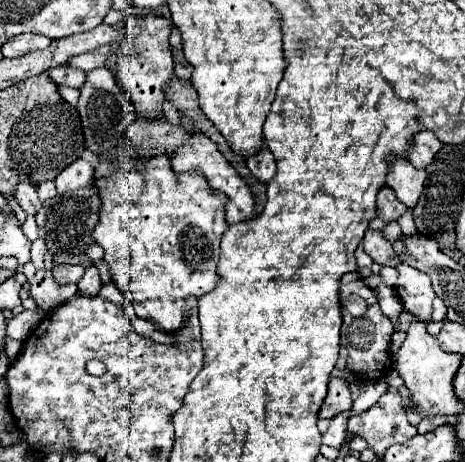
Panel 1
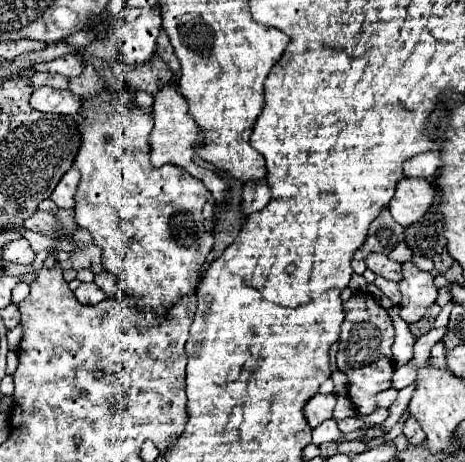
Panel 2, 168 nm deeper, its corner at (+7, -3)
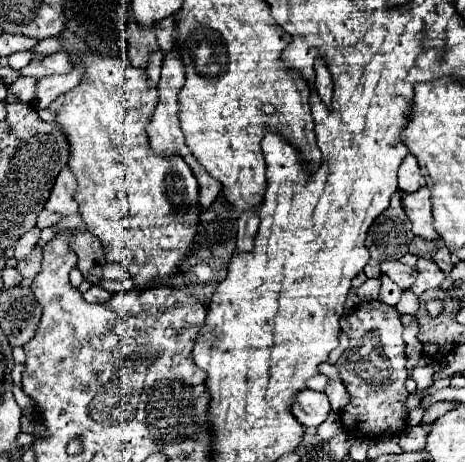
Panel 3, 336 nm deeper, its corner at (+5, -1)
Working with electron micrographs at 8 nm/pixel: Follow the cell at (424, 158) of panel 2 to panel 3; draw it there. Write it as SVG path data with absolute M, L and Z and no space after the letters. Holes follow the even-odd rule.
M407 155L399 167L399 191L401 193L415 193L425 185L425 177L419 171L419 163L413 155Z

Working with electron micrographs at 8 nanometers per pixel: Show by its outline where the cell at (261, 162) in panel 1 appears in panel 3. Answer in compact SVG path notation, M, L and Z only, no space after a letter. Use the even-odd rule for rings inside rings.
M245 211L239 219L237 219L239 231L237 231L237 249L247 253L253 251L253 239L257 235L257 227L259 227L259 217L257 211Z

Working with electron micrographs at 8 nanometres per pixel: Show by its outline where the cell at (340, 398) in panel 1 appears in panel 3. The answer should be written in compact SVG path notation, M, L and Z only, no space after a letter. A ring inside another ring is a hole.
M303 389L295 395L291 413L303 427L319 427L331 413L331 405L325 393Z

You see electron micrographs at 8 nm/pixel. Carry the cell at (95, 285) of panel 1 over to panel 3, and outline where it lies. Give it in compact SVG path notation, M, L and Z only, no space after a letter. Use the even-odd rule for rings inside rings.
M93 285L87 293L83 293L83 299L85 299L87 303L105 303L109 297L111 297L111 293L105 291L105 289L99 287L99 285Z

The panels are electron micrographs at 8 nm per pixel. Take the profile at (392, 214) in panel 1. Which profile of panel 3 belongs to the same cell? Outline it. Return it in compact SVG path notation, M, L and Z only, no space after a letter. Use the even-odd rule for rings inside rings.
M395 193L391 197L391 205L373 221L373 225L367 231L365 247L371 253L369 267L375 269L365 269L365 275L381 277L379 263L401 259L407 253L413 237L415 235L411 231L411 221L403 211L401 195Z

